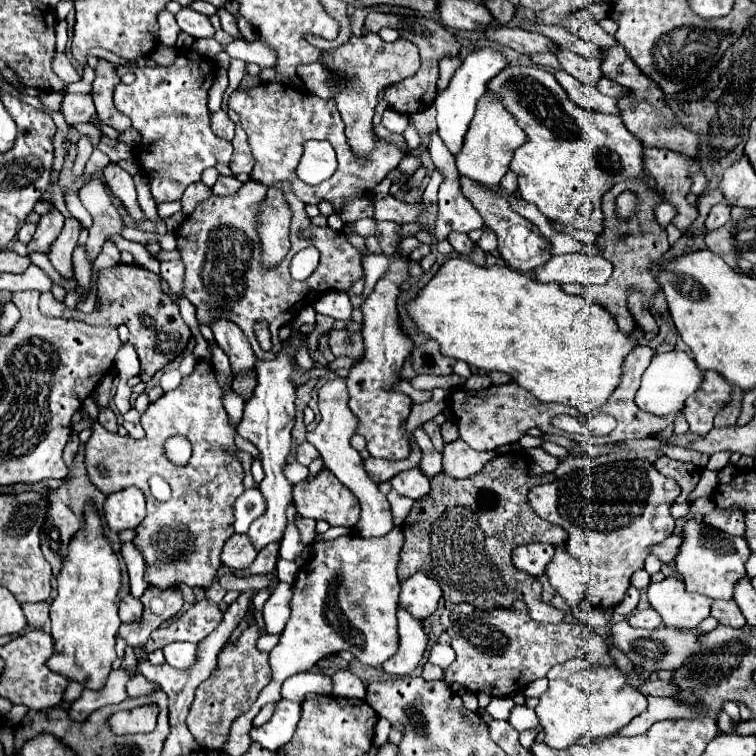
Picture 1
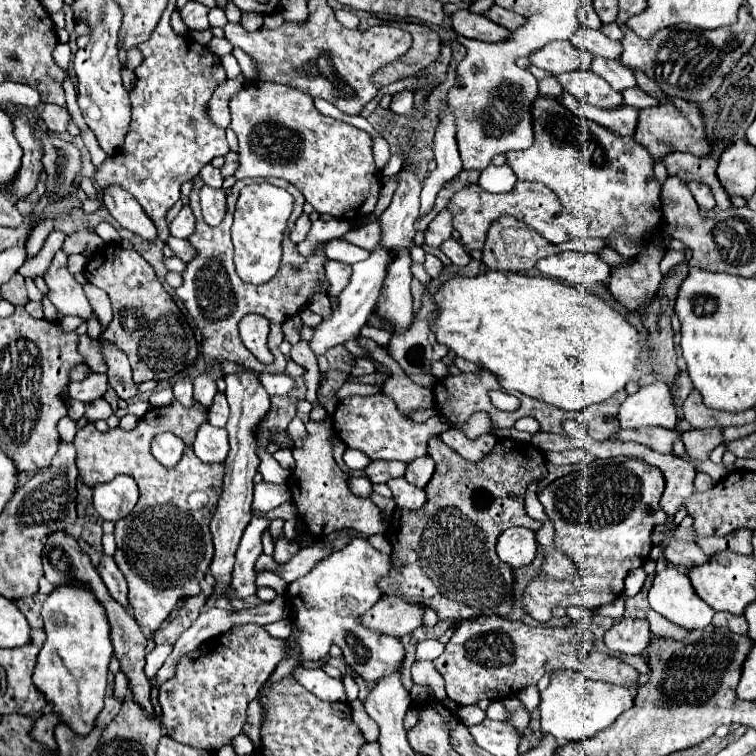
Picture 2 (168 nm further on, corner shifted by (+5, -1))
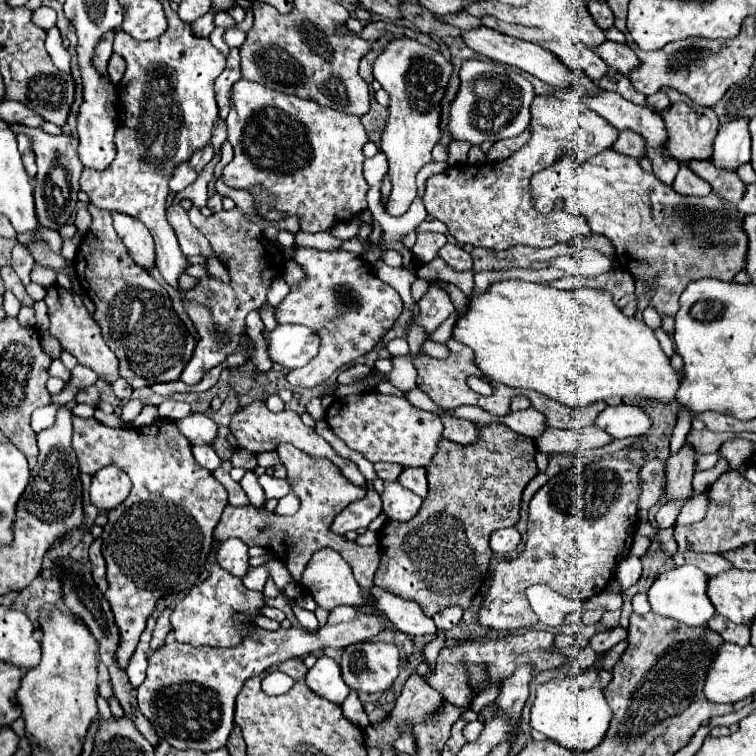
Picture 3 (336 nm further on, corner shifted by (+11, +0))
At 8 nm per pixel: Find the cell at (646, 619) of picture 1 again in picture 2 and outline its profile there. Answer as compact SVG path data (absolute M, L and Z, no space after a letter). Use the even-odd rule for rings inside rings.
M621 619L605 633L605 645L619 653L643 653L651 643L647 619Z

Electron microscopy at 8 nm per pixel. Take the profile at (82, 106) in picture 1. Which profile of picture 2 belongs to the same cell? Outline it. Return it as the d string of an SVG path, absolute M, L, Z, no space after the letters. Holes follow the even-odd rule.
M45 103L39 107L41 111L41 117L45 119L49 131L55 131L55 133L67 133L67 125L73 121L71 113L67 107L55 107L51 103Z

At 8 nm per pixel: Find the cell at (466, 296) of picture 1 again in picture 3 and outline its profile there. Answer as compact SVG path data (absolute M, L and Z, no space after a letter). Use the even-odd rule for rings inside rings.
M505 280L505 282L497 282L489 288L487 294L481 296L473 296L469 302L469 308L465 314L461 314L461 318L457 320L455 328L453 328L453 338L459 340L461 344L467 344L469 348L475 350L475 360L477 366L493 380L503 382L511 388L523 388L523 390L535 390L545 394L551 400L557 400L561 404L567 406L587 406L591 402L597 400L605 400L609 396L619 396L619 398L645 398L645 400L653 400L653 402L661 402L661 404L669 404L671 400L675 400L675 392L679 382L683 380L683 374L673 370L669 364L669 358L665 356L665 352L661 350L659 340L655 338L655 332L645 324L639 322L635 318L625 316L613 302L611 294L605 290L595 290L595 288L577 288L577 290L557 290L557 288L549 288L543 284L533 284L533 282L525 282L525 280Z

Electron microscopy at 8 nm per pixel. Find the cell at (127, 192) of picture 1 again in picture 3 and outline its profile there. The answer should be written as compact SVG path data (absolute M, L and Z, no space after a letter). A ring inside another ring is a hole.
M113 212L113 226L127 246L129 256L145 270L151 270L155 266L155 242L149 230L137 220L129 218L125 214Z

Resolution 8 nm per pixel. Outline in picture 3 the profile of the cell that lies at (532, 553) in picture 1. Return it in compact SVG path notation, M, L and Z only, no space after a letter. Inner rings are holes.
M503 528L491 534L491 550L501 556L513 552L519 542L521 542L521 534L515 528Z

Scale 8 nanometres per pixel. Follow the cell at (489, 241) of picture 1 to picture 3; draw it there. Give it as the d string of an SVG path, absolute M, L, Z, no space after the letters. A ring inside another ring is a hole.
M535 96L531 102L531 138L527 144L523 144L517 152L513 152L509 158L499 162L485 162L485 164L461 164L461 166L449 166L441 174L435 174L427 178L425 182L425 196L423 204L427 214L447 224L449 234L459 244L471 244L491 250L507 250L517 244L543 248L543 246L555 246L559 242L571 242L575 238L589 236L589 224L579 214L565 214L563 210L555 210L551 214L539 214L531 206L529 198L529 178L535 172L541 172L543 168L559 162L567 154L575 154L577 162L585 162L585 158L591 158L593 154L599 154L601 150L613 148L619 130L615 126L609 126L599 114L589 110L581 100L561 100L555 96Z

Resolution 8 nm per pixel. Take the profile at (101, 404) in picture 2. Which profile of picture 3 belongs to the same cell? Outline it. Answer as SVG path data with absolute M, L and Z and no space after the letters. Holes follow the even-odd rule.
M97 386L79 388L77 394L75 394L75 402L85 402L85 404L89 404L89 406L97 404L97 402L99 402L99 390L97 390Z

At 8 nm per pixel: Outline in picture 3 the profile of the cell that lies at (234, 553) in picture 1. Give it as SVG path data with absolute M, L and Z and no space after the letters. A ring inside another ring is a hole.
M337 606L331 610L329 620L319 630L289 628L289 630L263 630L253 628L239 646L211 648L191 646L181 642L163 644L149 656L149 668L145 682L137 688L137 704L141 714L151 722L161 740L167 740L177 750L201 750L211 752L227 744L233 730L235 698L241 692L247 678L261 674L273 664L307 656L321 648L345 648L355 642L369 640L383 632L387 620L375 614L359 614L351 606Z

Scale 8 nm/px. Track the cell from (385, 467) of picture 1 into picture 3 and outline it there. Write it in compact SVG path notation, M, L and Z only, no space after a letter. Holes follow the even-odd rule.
M385 462L375 464L375 472L381 480L397 480L401 470L403 470L403 466L399 466L399 464L385 464Z

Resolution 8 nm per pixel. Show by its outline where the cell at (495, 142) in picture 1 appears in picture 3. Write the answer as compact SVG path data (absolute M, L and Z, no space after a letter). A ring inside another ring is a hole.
M465 60L459 72L459 78L461 78L461 88L459 88L457 98L451 104L451 116L449 116L449 132L453 134L455 140L467 140L471 144L483 144L485 140L497 142L501 138L517 136L529 126L529 104L535 92L527 80L517 80L517 74L513 72L503 74L503 66L499 66L497 62L483 62L483 60ZM499 74L501 78L505 78L501 80L499 94L495 96L491 110L481 112L481 108L477 108L479 96L473 92L475 82L481 78L495 78L495 76L499 78Z

